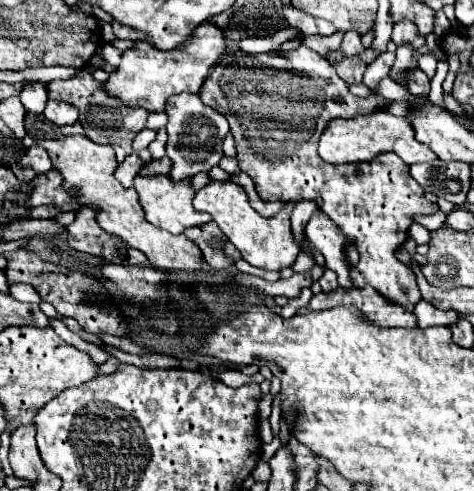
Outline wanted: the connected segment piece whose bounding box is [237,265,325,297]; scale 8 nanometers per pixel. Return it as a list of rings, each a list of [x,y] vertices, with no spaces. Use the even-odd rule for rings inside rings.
[[[313,265],[309,271],[305,273],[293,273],[289,279],[279,279],[275,283],[271,281],[265,281],[265,279],[259,279],[259,277],[253,277],[253,275],[237,275],[237,281],[245,287],[253,287],[253,289],[259,289],[263,291],[265,295],[285,295],[285,297],[297,297],[299,291],[303,287],[311,287],[313,281],[317,281],[321,275],[323,275],[325,267],[323,265]]]

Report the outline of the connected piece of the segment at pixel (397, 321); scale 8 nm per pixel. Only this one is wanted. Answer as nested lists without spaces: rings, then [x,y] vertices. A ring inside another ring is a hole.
[[[351,287],[345,291],[343,305],[355,305],[363,315],[367,315],[379,327],[417,327],[417,317],[399,307],[397,303],[387,301],[379,291],[373,287]]]

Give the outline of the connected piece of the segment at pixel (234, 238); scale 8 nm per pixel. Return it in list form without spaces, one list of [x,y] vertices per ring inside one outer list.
[[[213,181],[197,191],[193,199],[193,207],[197,211],[205,211],[213,217],[213,221],[221,227],[221,231],[231,239],[231,243],[239,249],[243,259],[253,267],[267,271],[281,271],[295,263],[301,247],[295,243],[291,231],[291,209],[283,209],[273,217],[261,217],[247,199],[247,193],[237,183],[221,183]]]

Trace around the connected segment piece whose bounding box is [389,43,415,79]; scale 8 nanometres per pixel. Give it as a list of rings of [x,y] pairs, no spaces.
[[[403,43],[401,47],[397,47],[397,59],[395,59],[395,63],[393,63],[393,69],[391,69],[389,77],[391,77],[391,79],[397,79],[401,71],[407,71],[407,69],[413,67],[413,65],[415,65],[415,61],[413,61],[413,47]]]

